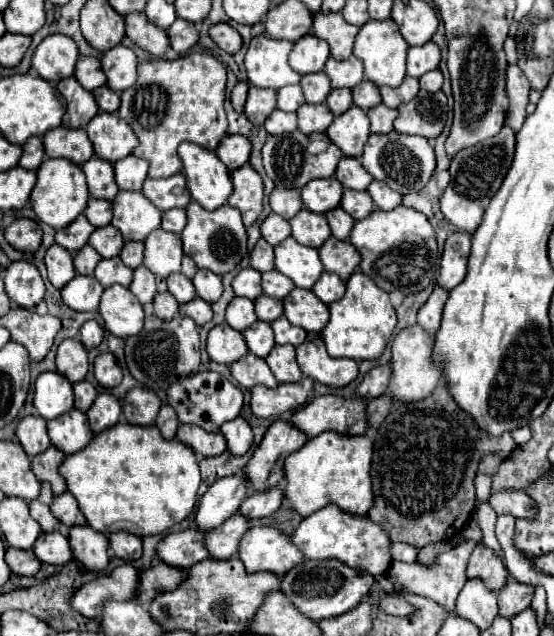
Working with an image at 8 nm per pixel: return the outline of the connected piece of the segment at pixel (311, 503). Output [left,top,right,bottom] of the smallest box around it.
[284,431,374,517]

